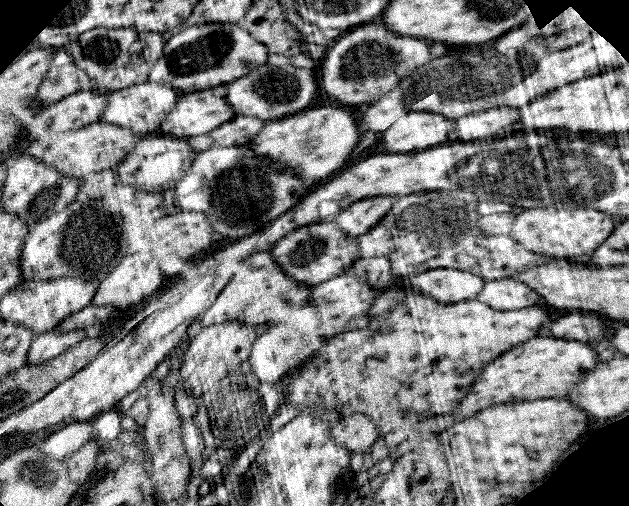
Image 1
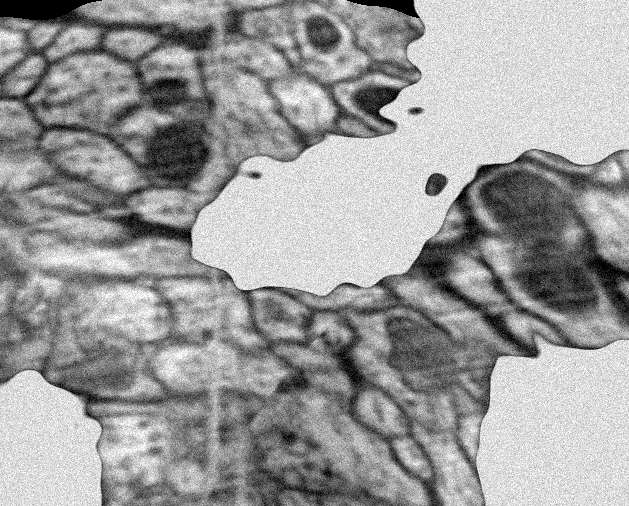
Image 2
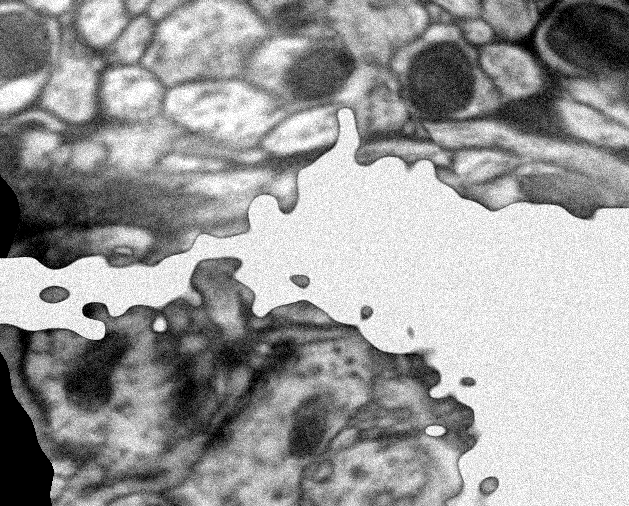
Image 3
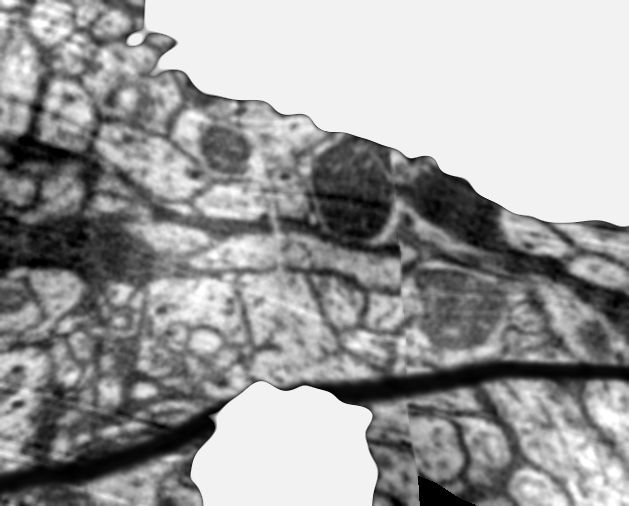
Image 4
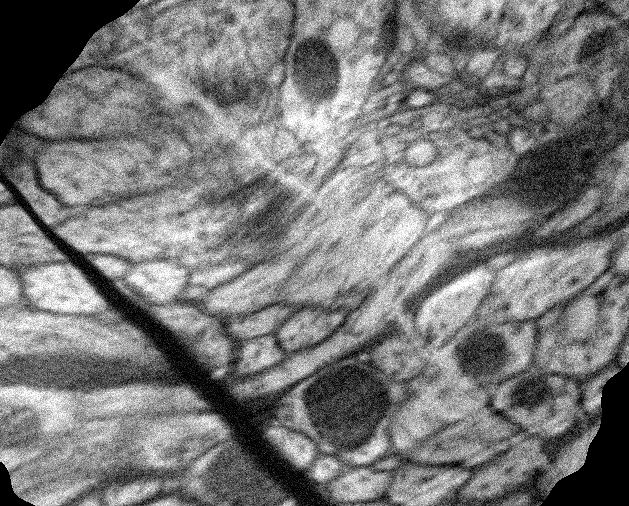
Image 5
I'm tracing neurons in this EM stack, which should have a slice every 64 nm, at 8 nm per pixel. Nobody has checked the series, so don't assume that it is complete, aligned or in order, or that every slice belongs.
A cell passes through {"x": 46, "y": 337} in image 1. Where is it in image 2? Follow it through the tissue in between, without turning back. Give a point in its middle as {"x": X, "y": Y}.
{"x": 44, "y": 193}

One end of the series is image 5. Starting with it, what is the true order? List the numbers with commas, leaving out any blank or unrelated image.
5, 4, 3, 2, 1

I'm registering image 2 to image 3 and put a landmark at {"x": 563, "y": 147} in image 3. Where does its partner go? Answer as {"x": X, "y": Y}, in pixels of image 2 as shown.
{"x": 441, "y": 300}

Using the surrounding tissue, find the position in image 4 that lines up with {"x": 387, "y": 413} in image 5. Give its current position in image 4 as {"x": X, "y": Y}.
{"x": 324, "y": 151}

